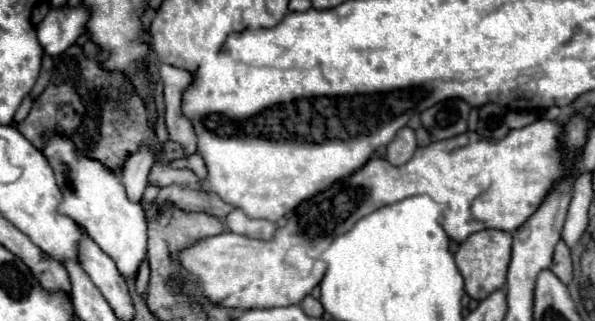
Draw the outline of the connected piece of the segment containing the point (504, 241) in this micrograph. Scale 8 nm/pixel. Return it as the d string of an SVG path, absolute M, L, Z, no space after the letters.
M482 230L472 234L468 240L464 240L458 248L456 264L464 278L464 290L470 298L482 302L488 294L500 290L506 282L506 270L510 264L510 246L512 246L512 234L502 230Z

